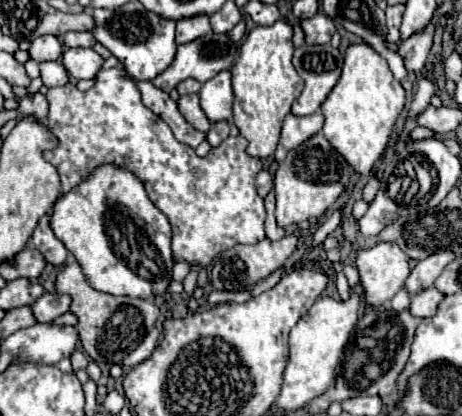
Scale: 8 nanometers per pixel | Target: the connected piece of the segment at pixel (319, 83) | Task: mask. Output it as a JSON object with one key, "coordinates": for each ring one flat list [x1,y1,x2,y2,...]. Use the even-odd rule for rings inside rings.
{"coordinates":[[330,44,322,46,300,46,294,50,294,68,304,80,300,98,292,104,292,114,310,116,318,112,330,90,336,86,342,74,344,56]]}

